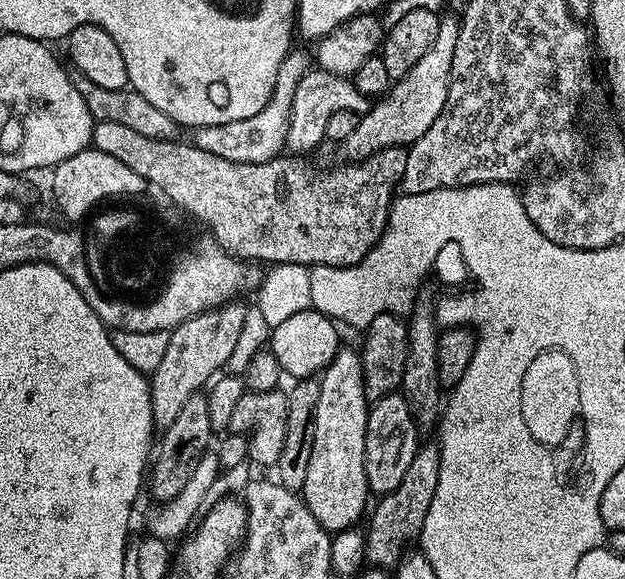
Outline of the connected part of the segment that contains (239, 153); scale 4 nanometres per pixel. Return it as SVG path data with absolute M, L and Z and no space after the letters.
M297 50L287 52L276 74L274 96L264 106L264 110L260 110L260 114L252 114L252 118L240 118L240 122L224 122L216 126L193 129L194 147L208 154L216 154L216 158L224 158L228 162L240 162L241 164L263 164L275 159L283 151L286 143L292 98L296 94L296 86L300 86L300 78L308 71L311 64L311 53L309 56L308 53L297 52Z

